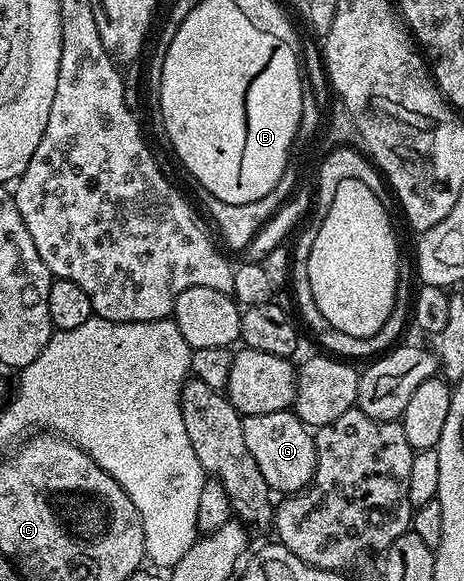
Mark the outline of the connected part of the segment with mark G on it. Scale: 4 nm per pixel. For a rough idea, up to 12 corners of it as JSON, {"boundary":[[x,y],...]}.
{"boundary":[[294,410],[242,418],[272,492],[313,482],[315,436]]}

